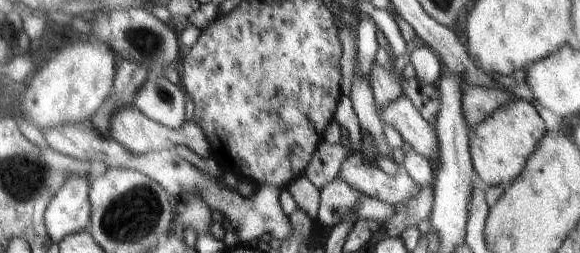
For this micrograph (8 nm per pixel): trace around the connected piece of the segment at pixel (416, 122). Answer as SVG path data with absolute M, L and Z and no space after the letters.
M401 95L381 111L381 119L401 133L403 140L412 145L422 157L435 164L438 138L433 125L413 106L410 98Z

